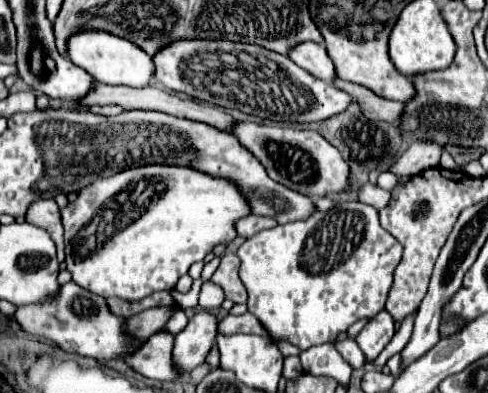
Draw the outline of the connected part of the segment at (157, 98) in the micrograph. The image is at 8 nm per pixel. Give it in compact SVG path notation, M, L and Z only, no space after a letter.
M95 82L95 86L91 86L91 90L83 98L79 98L79 104L83 104L83 106L119 104L119 106L123 106L123 110L135 110L135 108L141 108L141 110L159 110L159 112L167 112L171 116L205 122L205 124L215 126L219 130L229 130L229 128L233 128L229 124L237 124L237 120L231 114L227 114L223 108L207 106L207 104L201 104L201 102L195 102L195 100L181 100L181 98L169 94L167 90L155 88L155 86L147 86L147 88L127 88L127 86L109 86L109 84Z

